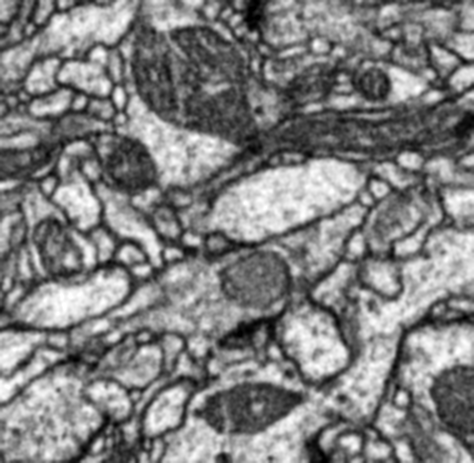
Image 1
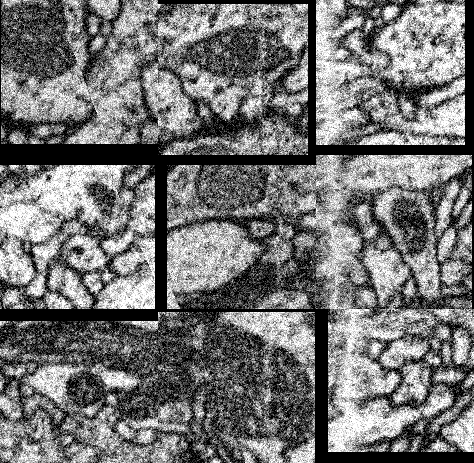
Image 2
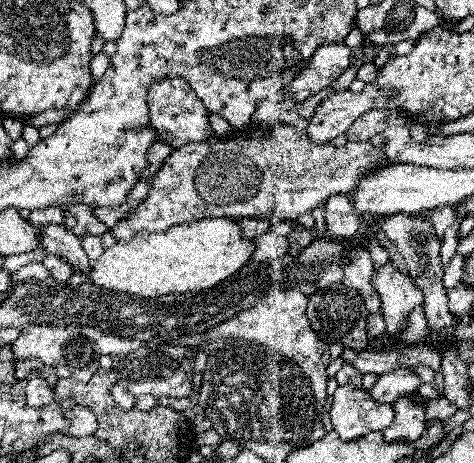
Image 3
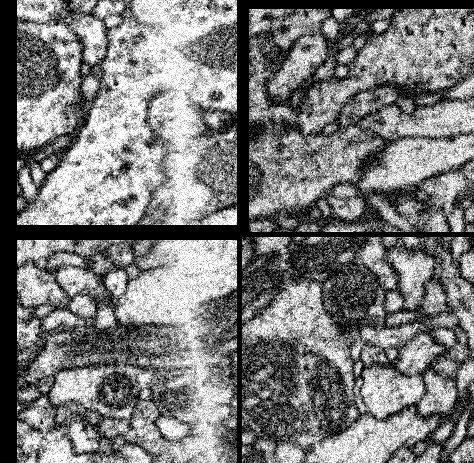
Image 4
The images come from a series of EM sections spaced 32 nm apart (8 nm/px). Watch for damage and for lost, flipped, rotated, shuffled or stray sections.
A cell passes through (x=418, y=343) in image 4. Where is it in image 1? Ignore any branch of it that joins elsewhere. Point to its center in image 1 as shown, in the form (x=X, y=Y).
(x=51, y=105)

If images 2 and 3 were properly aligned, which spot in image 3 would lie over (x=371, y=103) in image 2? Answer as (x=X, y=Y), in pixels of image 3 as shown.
(x=386, y=135)

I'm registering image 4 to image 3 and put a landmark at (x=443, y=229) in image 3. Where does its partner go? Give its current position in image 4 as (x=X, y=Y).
(x=450, y=198)

